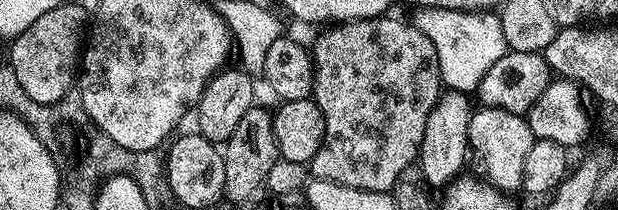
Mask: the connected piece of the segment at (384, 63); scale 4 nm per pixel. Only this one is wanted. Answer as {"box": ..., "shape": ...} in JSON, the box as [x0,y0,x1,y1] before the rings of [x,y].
{"box":[308,16,443,192],"shape":[[[382,16],[379,18],[364,18],[354,22],[342,22],[328,27],[326,34],[321,34],[317,38],[317,43],[311,46],[311,61],[313,63],[313,85],[311,87],[311,97],[317,103],[319,112],[323,112],[325,121],[325,135],[319,144],[319,152],[315,152],[313,159],[308,162],[308,173],[315,178],[331,180],[335,184],[343,184],[351,188],[360,190],[370,190],[371,192],[389,192],[401,181],[405,170],[409,165],[418,161],[421,145],[423,144],[423,128],[427,128],[427,116],[435,108],[438,98],[443,93],[443,79],[439,72],[439,55],[435,52],[435,44],[412,21],[400,22],[397,18]]]}

